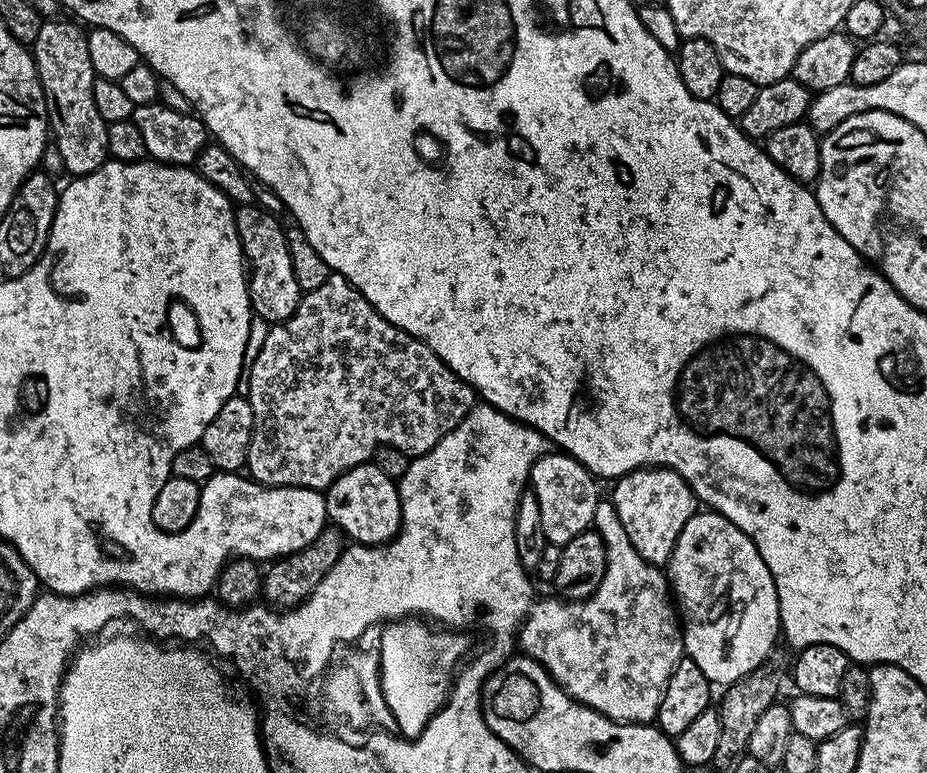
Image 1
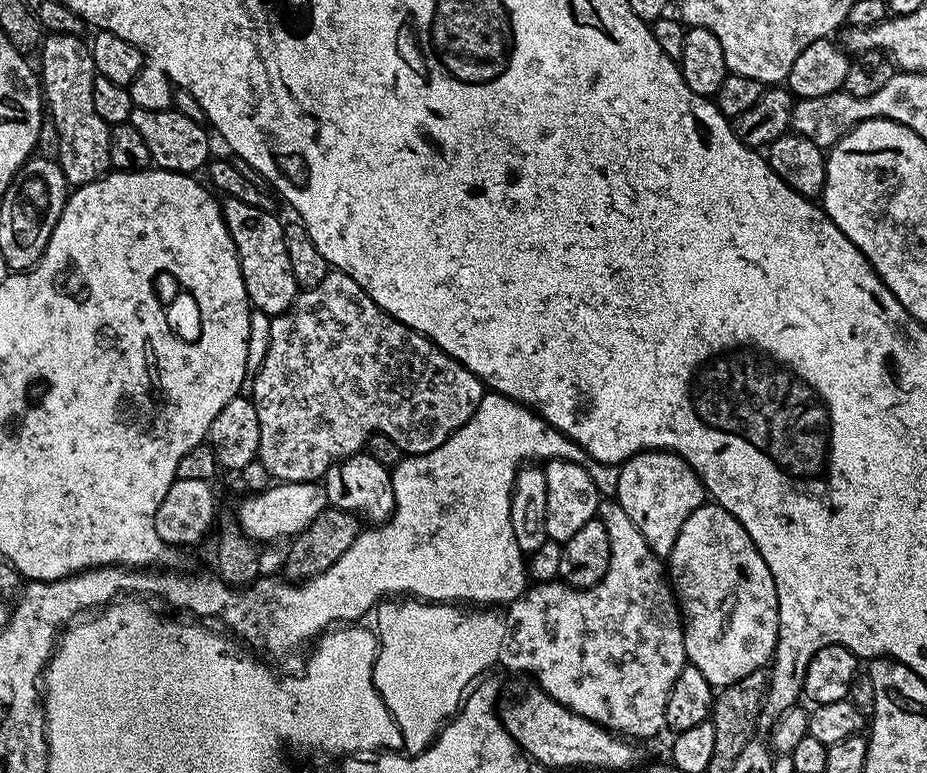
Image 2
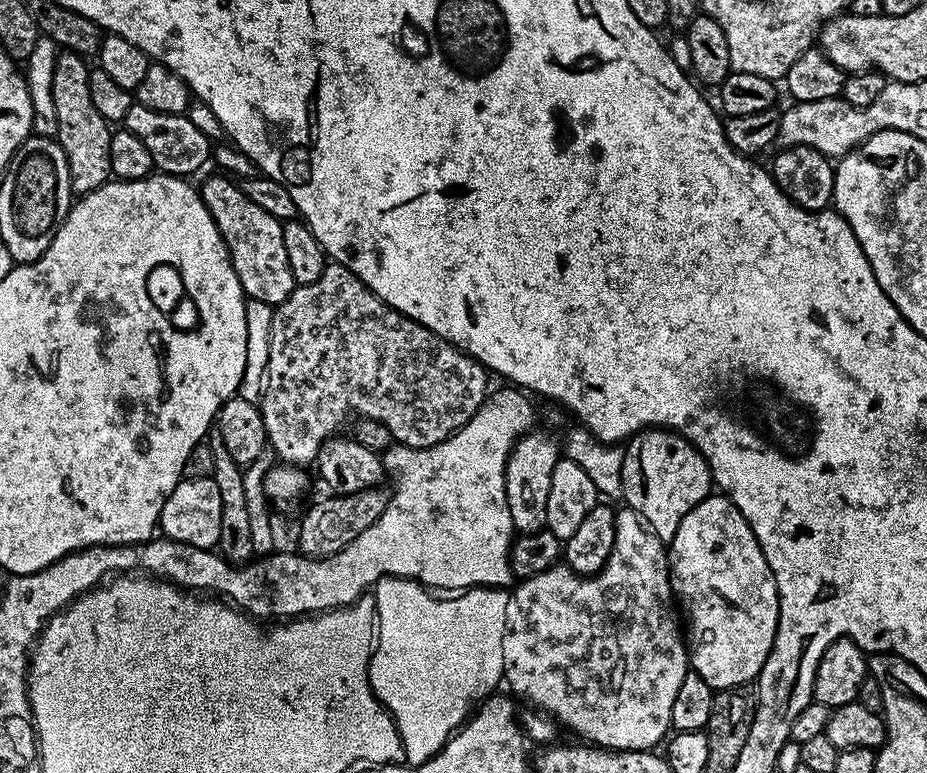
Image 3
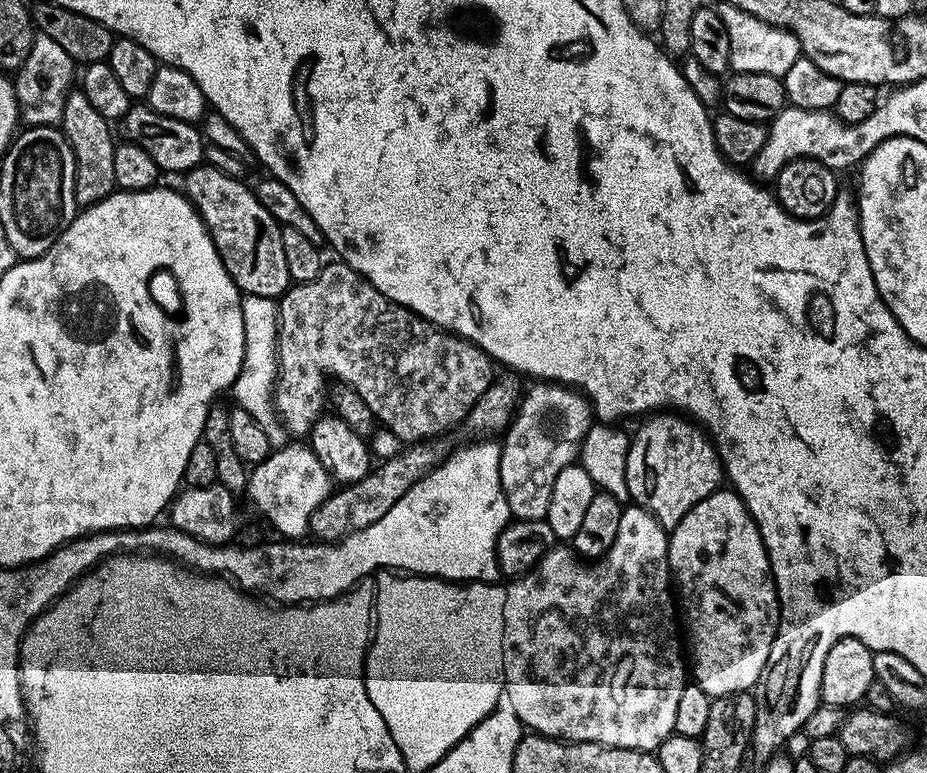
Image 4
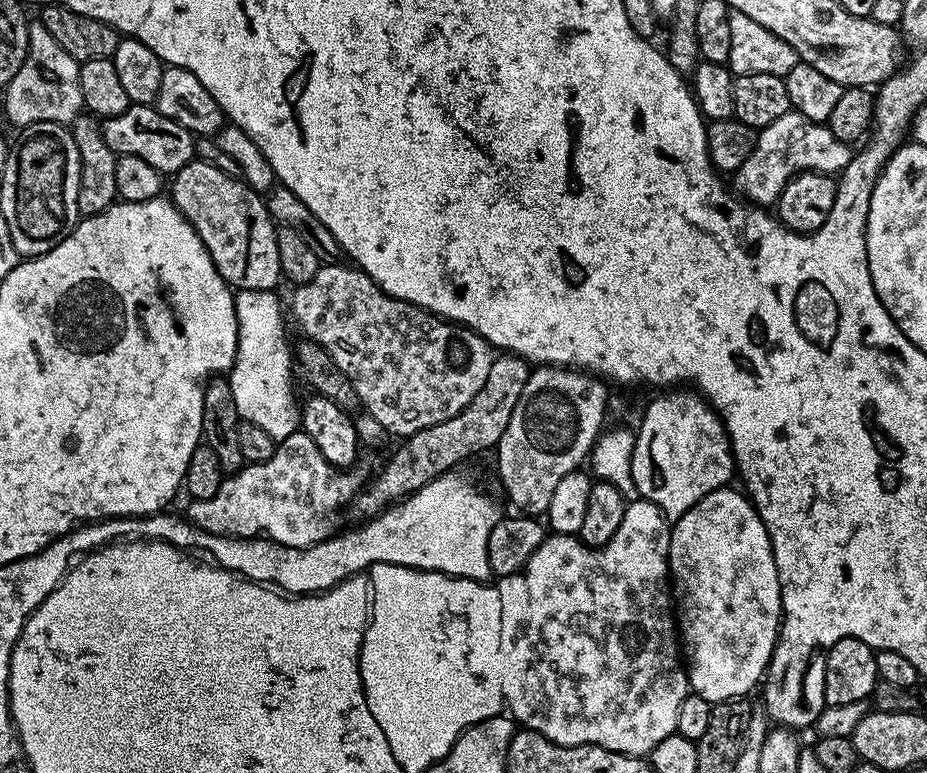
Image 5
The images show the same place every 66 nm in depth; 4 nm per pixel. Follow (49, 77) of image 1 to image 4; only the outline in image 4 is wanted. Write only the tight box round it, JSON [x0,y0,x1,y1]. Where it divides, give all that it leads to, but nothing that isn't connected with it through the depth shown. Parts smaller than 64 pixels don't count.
[59,90,117,210]

